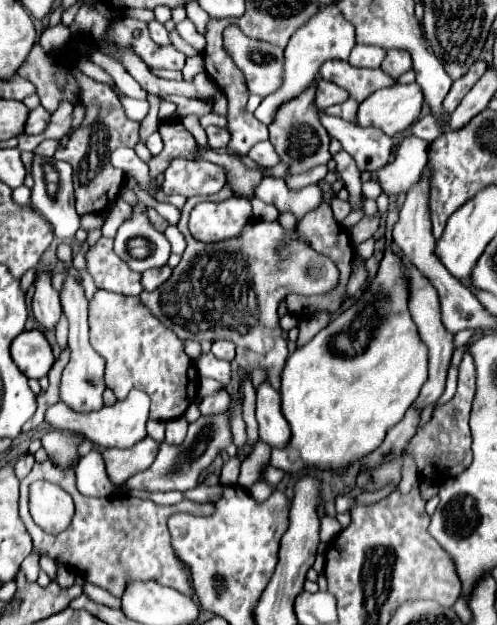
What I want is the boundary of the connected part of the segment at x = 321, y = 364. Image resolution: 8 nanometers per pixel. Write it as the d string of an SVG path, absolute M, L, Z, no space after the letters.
M388 239L378 273L362 291L362 295L346 311L332 319L328 327L324 327L306 345L298 347L288 357L282 371L282 413L290 423L292 439L286 449L272 449L272 467L288 473L344 467L374 451L382 443L386 431L404 417L428 377L428 349L422 345L418 329L412 321L408 301L410 279L406 275L406 265L402 257L394 253L392 241Z

